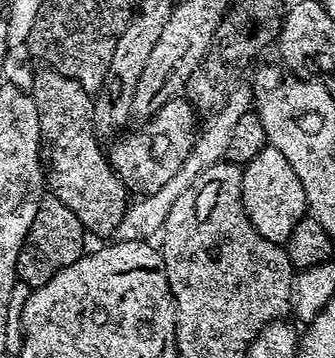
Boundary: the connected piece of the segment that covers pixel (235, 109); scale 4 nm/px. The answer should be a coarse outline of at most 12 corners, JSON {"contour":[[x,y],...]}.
{"contour":[[241,84],[157,192],[129,203],[117,241],[149,241],[207,169],[227,159],[255,91]]}

